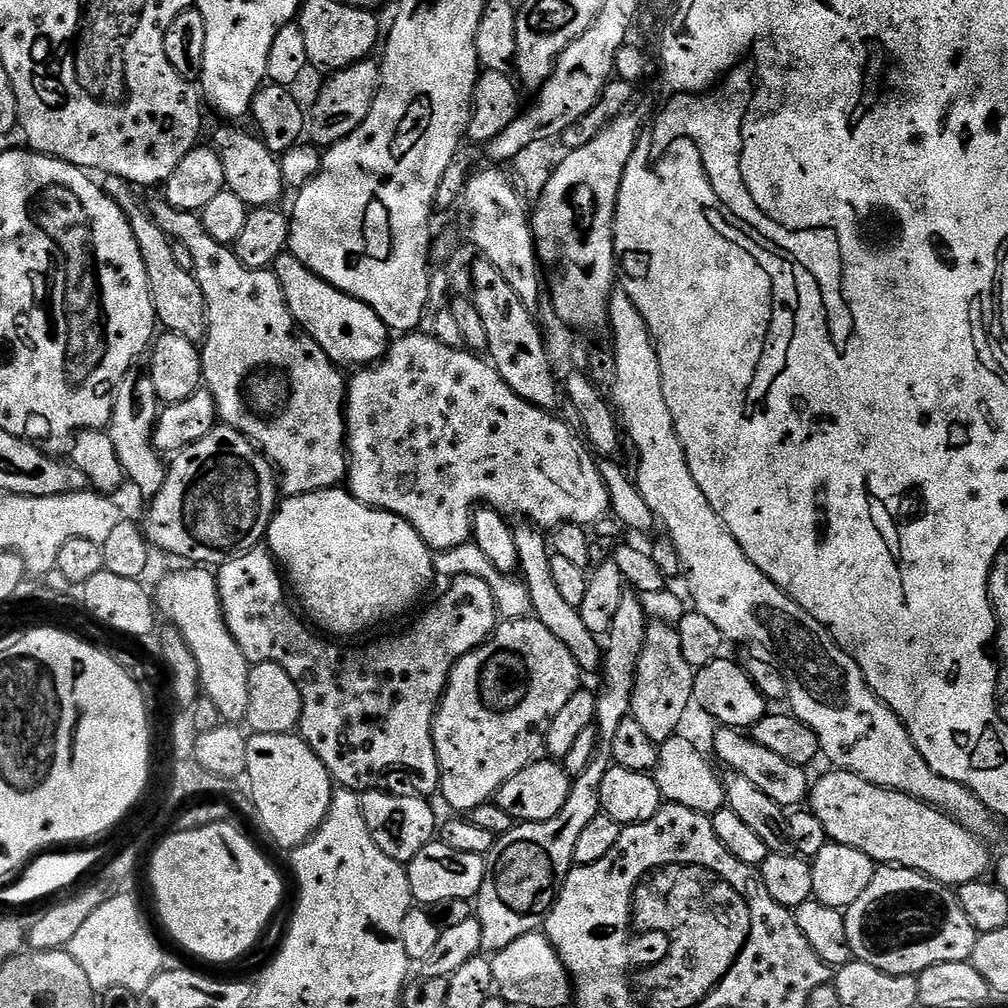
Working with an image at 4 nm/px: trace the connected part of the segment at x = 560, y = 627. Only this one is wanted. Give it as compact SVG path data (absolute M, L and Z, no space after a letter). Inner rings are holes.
M530 522L519 524L513 529L515 546L518 548L520 574L528 587L528 592L531 594L535 617L560 642L565 643L566 648L574 654L574 658L583 673L599 671L603 663L603 647L593 632L586 629L586 624L581 618L579 609L570 606L568 602L564 601L562 594L559 593L550 567L552 554L548 540L544 538L545 533Z

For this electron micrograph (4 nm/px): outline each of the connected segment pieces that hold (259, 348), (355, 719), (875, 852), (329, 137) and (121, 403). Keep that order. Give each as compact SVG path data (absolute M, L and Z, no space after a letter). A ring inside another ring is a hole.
M159 199L150 204L152 216L168 237L175 241L175 243L186 246L186 250L190 250L190 255L194 257L194 262L196 263L196 281L206 298L206 306L208 307L208 335L200 348L200 370L207 391L211 392L216 400L217 417L227 427L238 430L246 439L251 440L272 461L273 465L279 469L282 475L279 477L278 484L285 497L301 496L307 492L320 492L323 488L337 487L348 474L346 380L345 377L340 377L341 369L332 363L332 359L322 350L322 346L318 346L318 342L314 342L314 338L310 338L307 332L297 324L296 319L290 314L290 310L286 306L286 298L282 294L282 286L278 282L275 271L267 268L248 268L236 257L235 251L229 245L210 238L206 226L201 222L197 213L178 210L174 206L170 206L167 199Z
M257 546L248 552L236 556L233 560L227 560L225 564L219 565L215 573L216 582L220 585L220 601L224 604L224 614L228 621L228 629L238 642L238 650L242 650L244 657L248 659L249 665L254 664L277 664L294 678L294 686L298 686L298 694L302 694L304 705L302 706L302 718L300 719L299 735L316 752L316 756L326 766L326 770L332 775L333 781L341 789L355 790L357 793L392 792L395 796L422 796L432 798L437 795L440 787L440 767L436 757L436 747L432 741L432 724L434 717L440 707L440 700L444 697L444 689L448 687L448 679L452 673L452 667L456 661L461 660L466 654L470 654L475 648L482 645L494 635L498 623L498 613L496 610L496 599L490 590L490 586L482 578L473 576L457 576L451 581L452 584L405 632L400 632L397 636L388 636L385 640L376 640L373 644L364 644L361 648L343 648L343 643L333 642L331 639L319 640L294 613L288 609L288 604L284 601L284 588L286 580L278 571L275 556L268 551L267 547Z
M831 770L820 781L810 788L810 811L826 826L829 841L842 846L854 846L854 850L862 850L871 860L880 866L895 866L909 868L915 872L923 872L932 880L949 886L959 886L966 882L983 880L989 875L994 864L994 856L988 853L988 848L977 833L966 830L964 825L949 816L948 813L916 800L906 792L893 792L877 784L866 782L853 772Z
M372 58L360 60L331 73L325 80L328 81L321 86L316 105L310 108L310 140L317 146L334 145L366 122L366 114L370 114L370 106L380 89L380 65Z
M144 378L136 384L129 400L117 399L116 411L112 414L110 435L114 450L118 450L118 462L122 462L125 477L136 488L147 494L160 492L166 477L166 464L161 453L156 451L152 442L152 433L156 431L156 420L162 411L162 401L156 395L151 379Z

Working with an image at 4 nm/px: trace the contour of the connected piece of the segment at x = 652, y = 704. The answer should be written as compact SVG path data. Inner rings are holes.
M649 623L646 630L646 646L642 650L642 658L638 658L636 685L632 691L631 719L641 724L642 730L650 734L655 744L662 745L670 737L677 735L684 715L694 704L692 691L696 681L696 672L682 658L682 642L678 642L678 634L671 623Z

